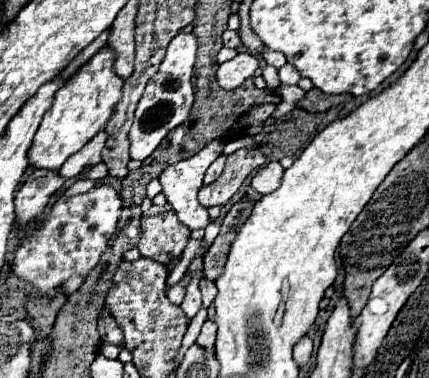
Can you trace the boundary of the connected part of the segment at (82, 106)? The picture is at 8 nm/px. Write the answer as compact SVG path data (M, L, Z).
M103 46L57 90L53 106L49 112L45 112L35 134L33 146L29 150L29 162L35 168L59 170L71 154L81 150L99 130L105 128L113 116L113 106L117 106L121 100L121 88L123 80L117 78L113 70L113 50L109 50L109 46Z

